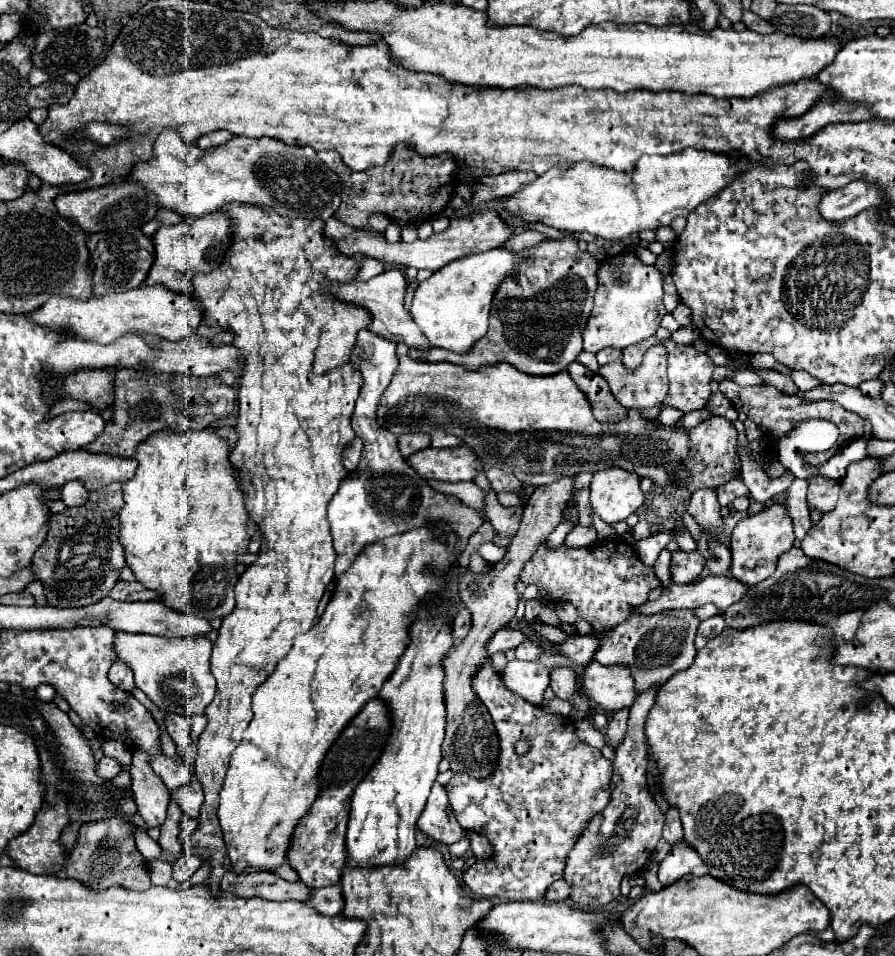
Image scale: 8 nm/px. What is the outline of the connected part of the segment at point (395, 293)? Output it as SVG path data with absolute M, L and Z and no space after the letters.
M388 269L388 271L372 277L370 281L354 281L348 285L332 283L326 287L326 291L334 293L338 299L342 299L346 303L356 303L356 305L368 309L372 313L372 323L368 325L368 329L372 333L378 333L394 343L406 343L410 349L416 349L416 351L428 351L432 347L432 343L424 337L424 333L420 333L416 323L412 321L410 311L406 311L404 289L406 289L406 277L400 269Z

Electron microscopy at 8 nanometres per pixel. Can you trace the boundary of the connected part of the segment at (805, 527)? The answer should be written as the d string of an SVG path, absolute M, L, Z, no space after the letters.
M794 479L792 487L786 493L788 493L788 501L784 505L788 507L788 513L794 521L794 535L796 535L798 541L802 541L804 535L812 529L810 509L808 509L808 503L806 503L808 481L806 479Z

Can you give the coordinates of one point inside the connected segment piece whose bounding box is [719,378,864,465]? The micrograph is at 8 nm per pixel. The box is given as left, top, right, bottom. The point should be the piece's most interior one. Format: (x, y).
(777, 413)

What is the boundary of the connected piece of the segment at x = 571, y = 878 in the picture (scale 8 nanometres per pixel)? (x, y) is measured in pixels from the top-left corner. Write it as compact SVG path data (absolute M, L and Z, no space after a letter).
M660 687L640 693L640 697L630 707L630 721L624 741L616 749L614 775L610 783L610 801L606 809L594 817L578 839L574 849L568 853L564 879L572 885L572 899L584 909L600 909L620 895L620 881L628 873L638 873L644 869L646 861L654 853L656 843L662 839L664 813L658 809L648 787L648 743L646 743L646 717L656 703Z

